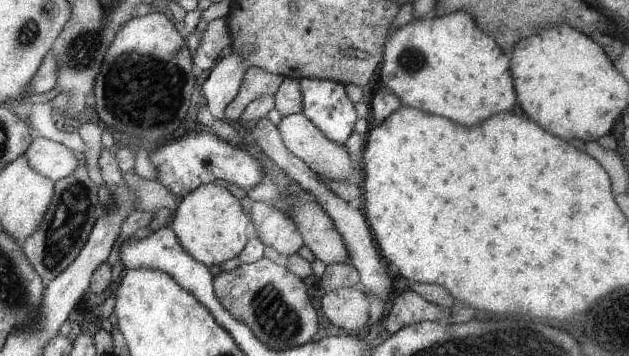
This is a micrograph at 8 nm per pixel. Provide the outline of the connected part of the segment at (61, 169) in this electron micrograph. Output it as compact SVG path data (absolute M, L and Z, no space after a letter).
M33 136L24 154L35 173L54 182L69 175L81 162L73 150L41 136Z

